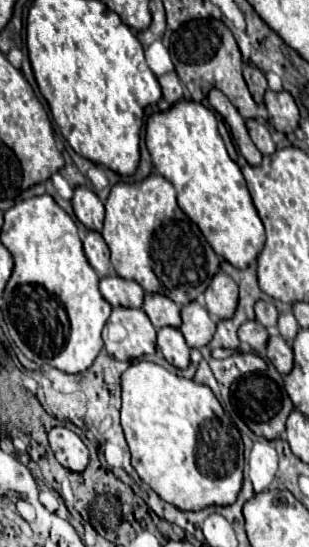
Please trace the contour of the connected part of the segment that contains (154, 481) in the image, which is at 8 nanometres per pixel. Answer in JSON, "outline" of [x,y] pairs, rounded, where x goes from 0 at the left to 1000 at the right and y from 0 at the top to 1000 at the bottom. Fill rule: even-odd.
{"outline":[[[430,664],[392,689],[398,744],[392,777],[424,821],[424,846],[443,868],[540,920],[586,934],[650,934],[663,927],[735,927],[761,920],[786,887],[786,806],[767,781],[728,759],[715,737],[670,704],[579,689],[521,667]]]}

